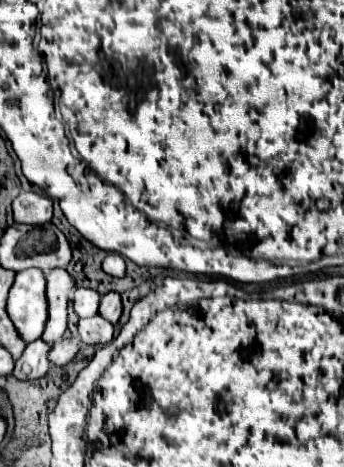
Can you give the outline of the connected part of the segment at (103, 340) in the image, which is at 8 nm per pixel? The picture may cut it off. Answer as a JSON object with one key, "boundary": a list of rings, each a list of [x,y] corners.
{"boundary":[[[100,315],[78,321],[78,335],[88,345],[106,345],[114,337],[114,325]]]}

